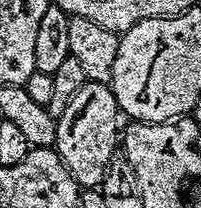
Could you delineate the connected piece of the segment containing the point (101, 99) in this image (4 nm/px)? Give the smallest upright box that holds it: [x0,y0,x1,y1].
[53,81,120,187]

